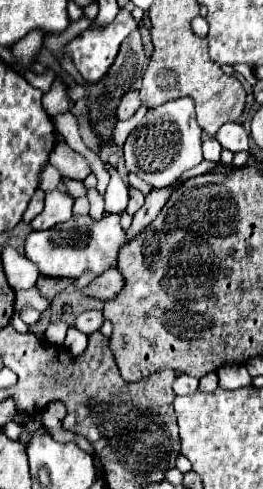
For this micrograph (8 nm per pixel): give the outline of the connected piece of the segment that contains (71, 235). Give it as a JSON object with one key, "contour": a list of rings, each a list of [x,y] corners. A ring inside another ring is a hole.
{"contour":[[[89,215],[71,217],[65,223],[57,223],[47,231],[31,231],[25,239],[25,255],[39,265],[39,271],[49,277],[79,279],[83,273],[101,275],[115,265],[119,247],[123,243],[123,229],[119,215],[107,215],[101,221],[93,221]]]}

